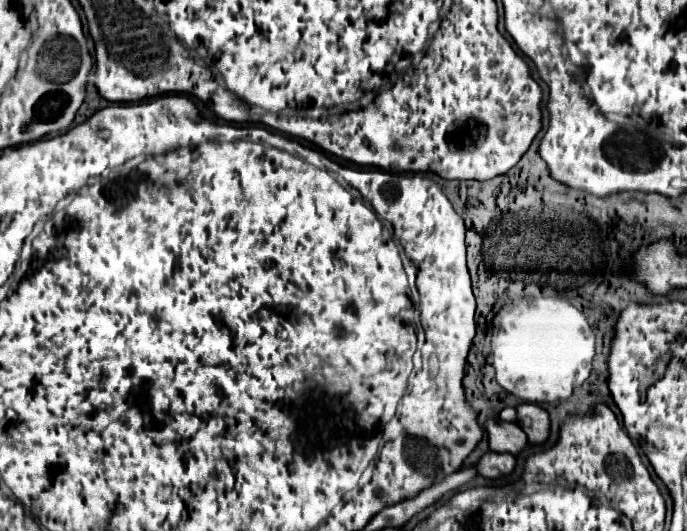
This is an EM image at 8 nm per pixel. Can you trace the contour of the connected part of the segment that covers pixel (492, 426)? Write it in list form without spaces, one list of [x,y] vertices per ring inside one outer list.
[[[489,418],[485,422],[487,436],[489,436],[489,448],[495,452],[511,452],[513,456],[519,456],[527,448],[527,436],[517,424],[499,422],[497,418]]]

